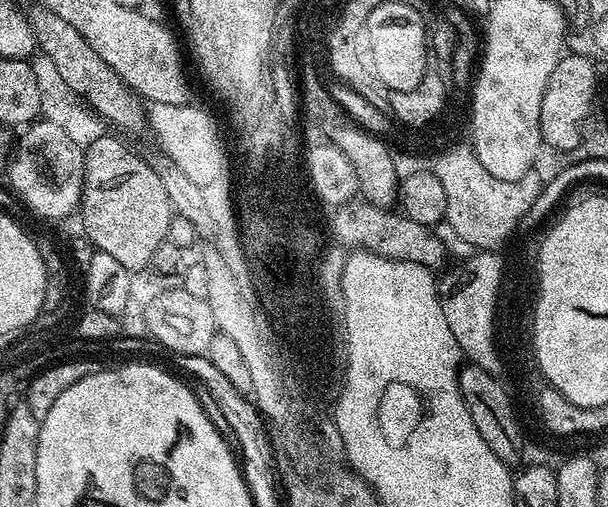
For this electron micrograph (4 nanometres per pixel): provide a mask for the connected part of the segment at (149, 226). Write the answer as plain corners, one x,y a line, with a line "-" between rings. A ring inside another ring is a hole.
100,136
91,145
90,143
85,147
86,159
88,162
88,171
86,179
86,188
83,190
83,196
81,197
81,204
83,207
82,216
82,232
83,235
91,241
92,247
106,254
110,254
118,262
122,262
122,266
126,266
128,271
136,274
139,273
139,268
148,268
154,258
154,250
158,250
158,246
162,246
162,242
168,239
168,231
170,230
170,222
174,215
174,209
172,199
169,196
169,192
164,185
162,178
158,178
154,170
148,164
147,159
143,155
139,156
136,152
131,152
122,141
116,136

